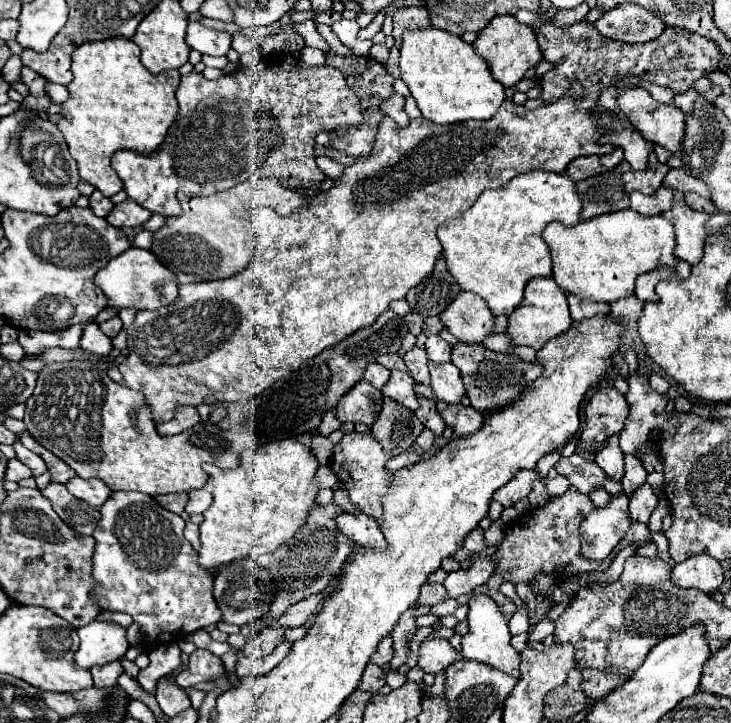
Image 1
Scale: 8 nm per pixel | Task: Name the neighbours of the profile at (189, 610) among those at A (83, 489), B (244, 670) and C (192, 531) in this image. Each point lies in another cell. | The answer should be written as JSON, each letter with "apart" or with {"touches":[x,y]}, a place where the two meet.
{"A":{"touches":[106,499]},"B":"apart","C":{"touches":[187,540]}}

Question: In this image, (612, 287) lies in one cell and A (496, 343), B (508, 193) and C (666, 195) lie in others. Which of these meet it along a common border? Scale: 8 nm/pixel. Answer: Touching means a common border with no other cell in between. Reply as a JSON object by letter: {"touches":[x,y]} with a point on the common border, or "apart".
{"A":"apart","B":{"touches":[547,243]},"C":{"touches":[643,215]}}

